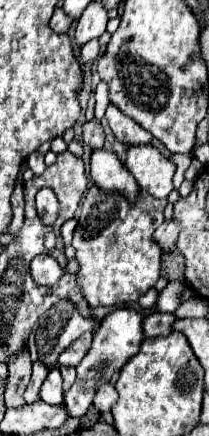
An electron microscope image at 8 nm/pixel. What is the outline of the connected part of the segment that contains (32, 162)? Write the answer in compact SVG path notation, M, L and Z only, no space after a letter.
M31 153L29 159L27 159L27 167L29 167L35 175L43 175L43 171L45 171L43 155L39 155L39 153Z

